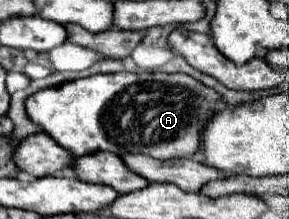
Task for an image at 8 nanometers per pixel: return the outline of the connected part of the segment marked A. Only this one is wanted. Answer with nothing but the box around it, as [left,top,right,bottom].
[26,72,220,160]

